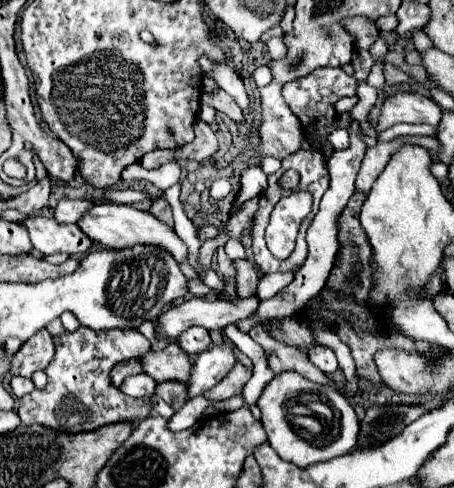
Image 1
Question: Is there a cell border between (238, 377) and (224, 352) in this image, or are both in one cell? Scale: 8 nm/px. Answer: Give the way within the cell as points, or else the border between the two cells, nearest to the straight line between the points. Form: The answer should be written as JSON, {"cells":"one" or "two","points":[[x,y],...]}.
{"cells":"two","points":[[203,395],[206,391],[213,388],[215,384],[221,382],[225,376],[228,376],[229,372],[239,363]]}

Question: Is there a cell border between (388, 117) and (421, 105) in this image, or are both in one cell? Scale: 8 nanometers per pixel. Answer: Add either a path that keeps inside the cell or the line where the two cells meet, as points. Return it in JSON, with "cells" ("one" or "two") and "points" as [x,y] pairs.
{"cells":"one","points":[[406,105]]}

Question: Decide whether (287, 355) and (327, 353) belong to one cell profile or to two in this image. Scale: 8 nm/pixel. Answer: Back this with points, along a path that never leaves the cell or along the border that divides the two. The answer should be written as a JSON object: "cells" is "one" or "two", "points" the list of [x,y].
{"cells":"two","points":[[307,353],[309,360],[317,368],[319,368],[321,372],[324,372],[326,375],[329,376]]}

